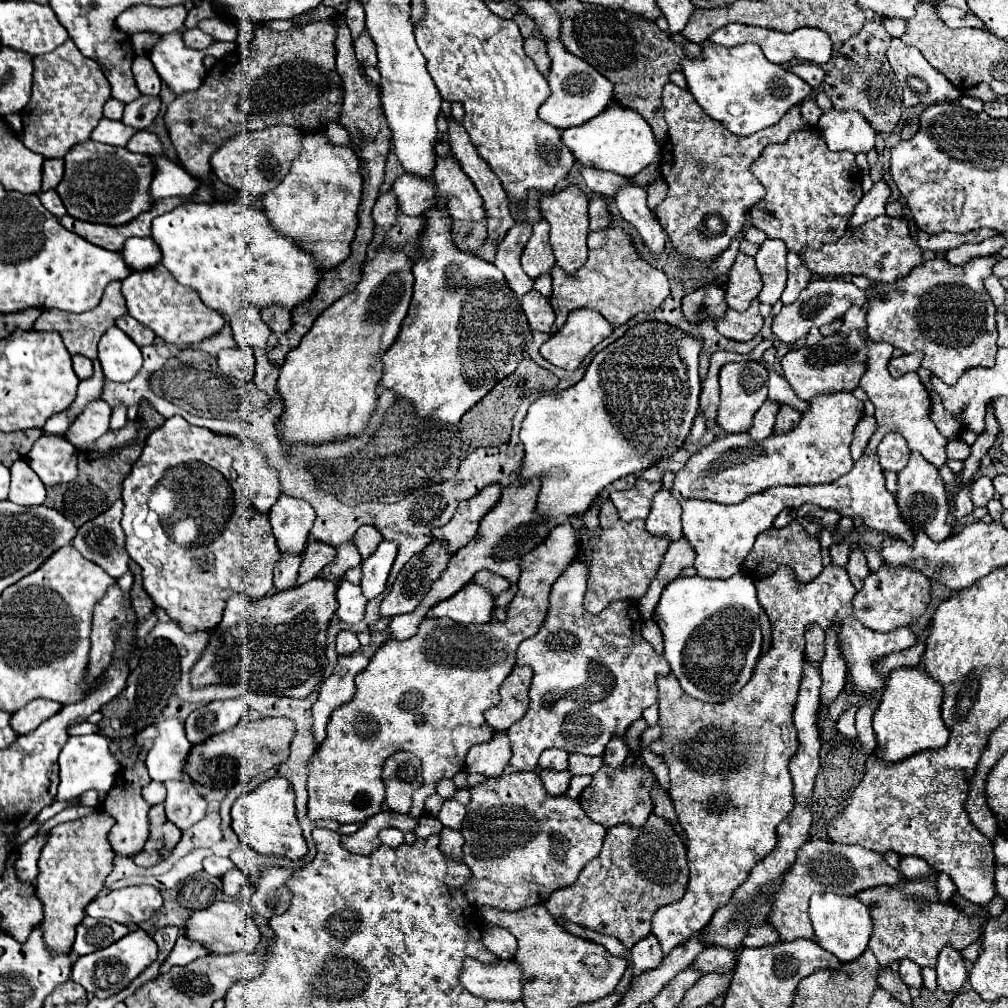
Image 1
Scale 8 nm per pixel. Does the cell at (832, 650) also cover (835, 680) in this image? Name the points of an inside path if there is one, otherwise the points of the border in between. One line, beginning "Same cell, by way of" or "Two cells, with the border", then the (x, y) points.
Same cell, by way of (830, 668)

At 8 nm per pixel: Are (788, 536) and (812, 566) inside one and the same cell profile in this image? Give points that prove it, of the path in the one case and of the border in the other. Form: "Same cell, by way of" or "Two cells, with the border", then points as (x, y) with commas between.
Same cell, by way of (802, 559)

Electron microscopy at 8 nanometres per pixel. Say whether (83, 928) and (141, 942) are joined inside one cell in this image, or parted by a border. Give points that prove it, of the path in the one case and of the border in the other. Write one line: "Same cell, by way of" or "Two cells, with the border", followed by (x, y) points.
Two cells, with the border (79, 957), (111, 946), (114, 942), (121, 940), (129, 932), (129, 929)

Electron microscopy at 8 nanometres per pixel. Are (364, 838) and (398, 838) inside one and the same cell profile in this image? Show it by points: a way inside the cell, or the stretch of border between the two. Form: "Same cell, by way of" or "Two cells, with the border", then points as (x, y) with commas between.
Two cells, with the border (383, 845), (381, 840), (379, 839), (379, 835), (382, 830), (385, 830), (386, 828), (398, 828), (399, 830), (405, 833)

